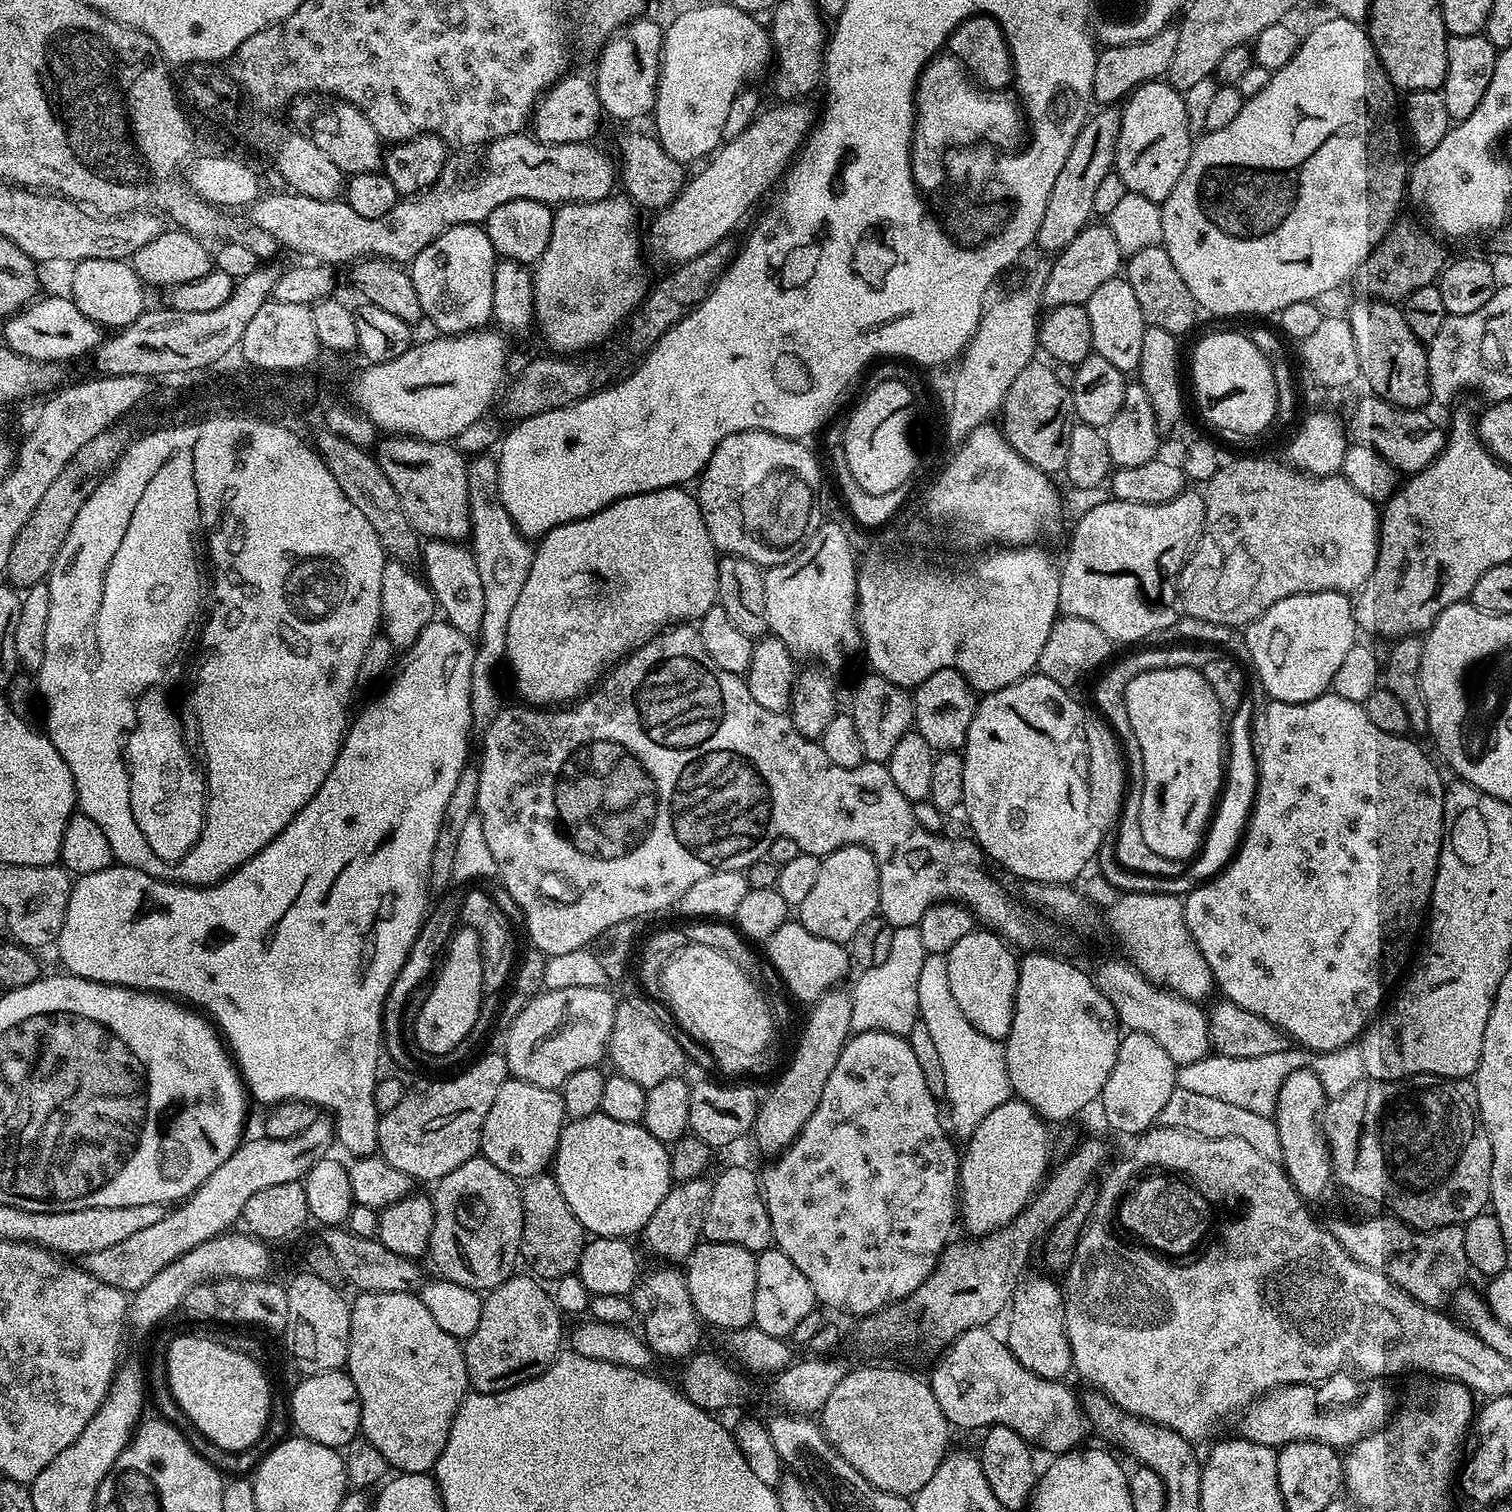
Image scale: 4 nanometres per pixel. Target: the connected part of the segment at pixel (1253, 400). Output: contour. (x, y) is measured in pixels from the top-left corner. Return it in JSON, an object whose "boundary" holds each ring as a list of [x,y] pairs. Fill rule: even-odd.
{"boundary":[[[1243,331],[1212,332],[1196,344],[1192,352],[1192,388],[1196,391],[1196,404],[1200,412],[1216,428],[1233,432],[1236,436],[1256,436],[1273,427],[1276,418],[1276,387],[1268,356],[1250,342]]]}

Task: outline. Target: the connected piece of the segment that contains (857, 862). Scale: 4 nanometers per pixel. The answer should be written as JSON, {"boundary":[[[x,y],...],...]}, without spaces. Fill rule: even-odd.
{"boundary":[[[851,844],[821,859],[814,887],[798,905],[798,922],[806,926],[810,934],[818,934],[818,938],[847,945],[854,938],[858,926],[862,926],[866,918],[877,915],[879,907],[880,883],[876,856],[861,844]]]}

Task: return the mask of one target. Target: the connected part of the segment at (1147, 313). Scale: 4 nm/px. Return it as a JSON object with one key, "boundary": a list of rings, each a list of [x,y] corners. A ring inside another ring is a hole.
{"boundary":[[[1155,244],[1146,246],[1146,250],[1131,253],[1126,260],[1126,278],[1138,298],[1138,306],[1142,306],[1145,321],[1151,327],[1161,328],[1180,338],[1183,332],[1195,326],[1198,305],[1190,290],[1186,290],[1186,282],[1182,282],[1174,262],[1170,262],[1170,254],[1166,254],[1163,246]]]}

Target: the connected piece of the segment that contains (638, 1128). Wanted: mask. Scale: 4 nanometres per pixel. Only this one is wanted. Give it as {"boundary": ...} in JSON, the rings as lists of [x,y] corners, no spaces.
{"boundary":[[[603,1112],[590,1118],[568,1120],[560,1132],[560,1141],[554,1157],[554,1175],[570,1210],[584,1227],[585,1233],[597,1236],[632,1238],[643,1233],[654,1210],[662,1206],[662,1198],[674,1186],[669,1149],[654,1134],[646,1131],[643,1123],[614,1122]]]}

